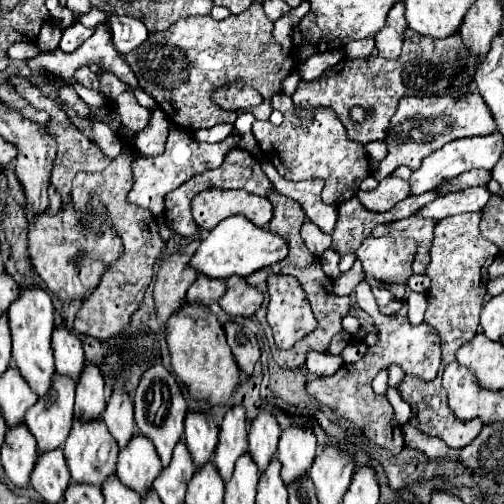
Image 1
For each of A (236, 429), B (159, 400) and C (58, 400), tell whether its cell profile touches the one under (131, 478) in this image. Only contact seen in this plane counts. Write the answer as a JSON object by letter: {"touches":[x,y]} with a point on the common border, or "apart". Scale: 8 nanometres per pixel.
{"A":"apart","B":{"touches":[153,447]},"C":"apart"}

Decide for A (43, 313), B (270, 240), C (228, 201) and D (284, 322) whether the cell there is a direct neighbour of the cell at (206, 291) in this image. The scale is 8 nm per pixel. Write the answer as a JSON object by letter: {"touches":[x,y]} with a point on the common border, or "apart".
{"A":"apart","B":{"touches":[211,278]},"C":"apart","D":"apart"}

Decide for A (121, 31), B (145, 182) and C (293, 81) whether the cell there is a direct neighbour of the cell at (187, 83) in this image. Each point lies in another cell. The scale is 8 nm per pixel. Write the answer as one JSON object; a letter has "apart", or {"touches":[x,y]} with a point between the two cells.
{"A":{"touches":[138,46]},"B":{"touches":[182,128]},"C":{"touches":[284,78]}}

